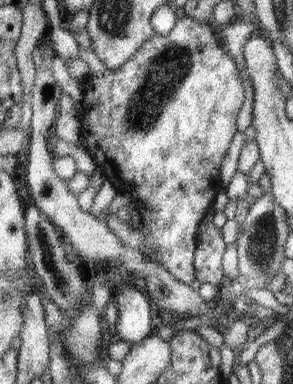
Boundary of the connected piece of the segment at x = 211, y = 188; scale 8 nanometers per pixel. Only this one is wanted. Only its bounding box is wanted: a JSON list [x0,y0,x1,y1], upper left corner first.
[79,16,246,284]

